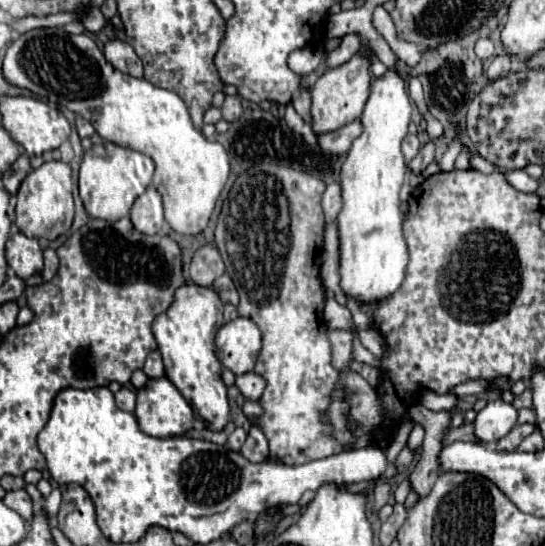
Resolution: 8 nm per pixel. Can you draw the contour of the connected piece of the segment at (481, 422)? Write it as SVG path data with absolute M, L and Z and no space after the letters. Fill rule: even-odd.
M503 399L489 401L475 419L475 435L483 443L493 443L505 437L517 425L517 409Z

